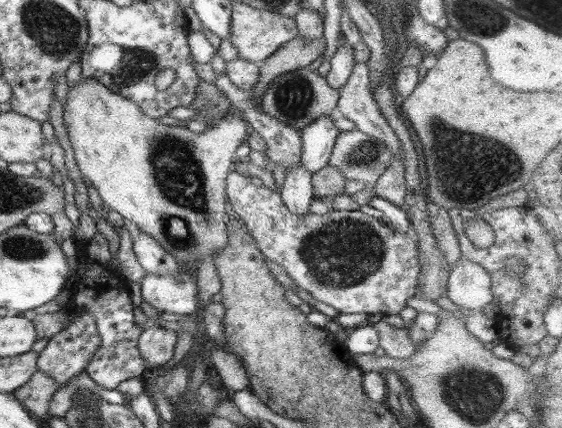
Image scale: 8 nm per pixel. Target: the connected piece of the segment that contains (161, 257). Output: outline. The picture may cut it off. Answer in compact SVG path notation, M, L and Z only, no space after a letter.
M139 232L132 242L132 250L139 265L147 274L165 275L178 273L181 265L171 257L161 246L146 233Z

